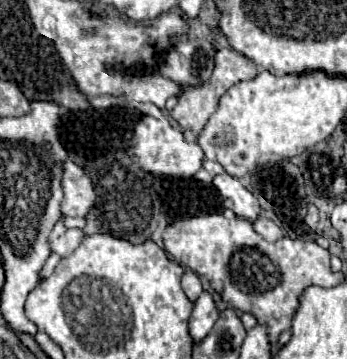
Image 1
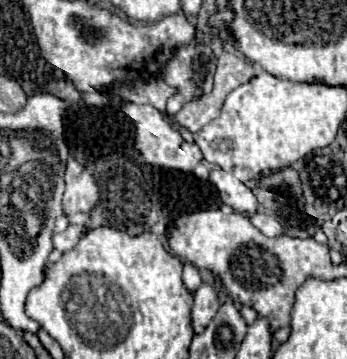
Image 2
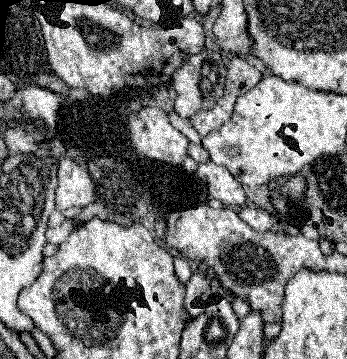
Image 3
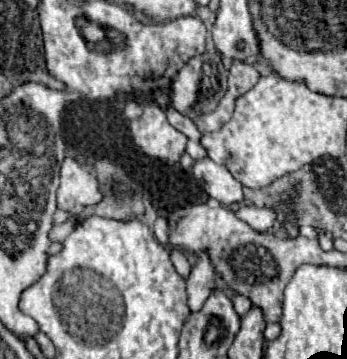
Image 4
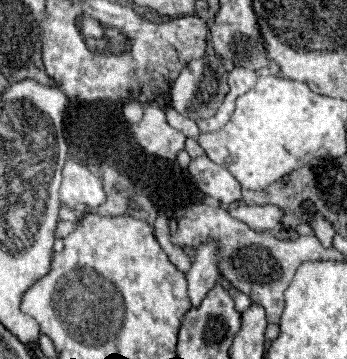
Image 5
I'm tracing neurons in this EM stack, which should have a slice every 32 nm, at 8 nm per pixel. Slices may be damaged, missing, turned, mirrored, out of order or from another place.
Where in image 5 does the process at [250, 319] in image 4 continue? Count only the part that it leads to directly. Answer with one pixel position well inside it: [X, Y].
[248, 350]

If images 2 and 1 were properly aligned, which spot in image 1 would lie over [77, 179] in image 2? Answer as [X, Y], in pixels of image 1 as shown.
[78, 183]

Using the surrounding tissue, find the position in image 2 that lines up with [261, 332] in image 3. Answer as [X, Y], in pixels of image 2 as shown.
[270, 336]

